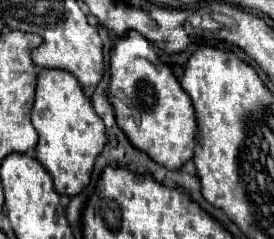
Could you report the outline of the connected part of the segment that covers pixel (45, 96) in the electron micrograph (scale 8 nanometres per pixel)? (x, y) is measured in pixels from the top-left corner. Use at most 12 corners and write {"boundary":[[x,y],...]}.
{"boundary":[[40,70],[36,158],[78,196],[106,146],[76,78]]}

